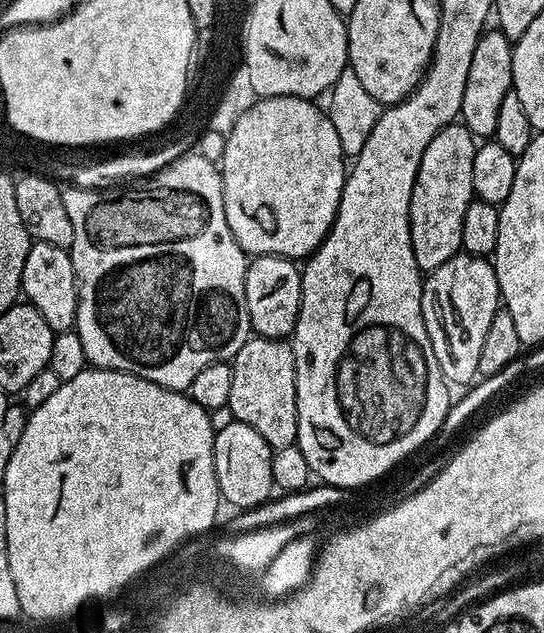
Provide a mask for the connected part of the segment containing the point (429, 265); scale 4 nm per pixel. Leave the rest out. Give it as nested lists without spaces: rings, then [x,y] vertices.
[[[462,122],[445,126],[429,142],[413,182],[413,198],[409,202],[409,226],[413,242],[413,258],[417,258],[420,273],[430,274],[449,258],[460,255],[461,222],[465,222],[465,210],[469,210],[475,196],[473,190],[473,154],[476,137]]]

